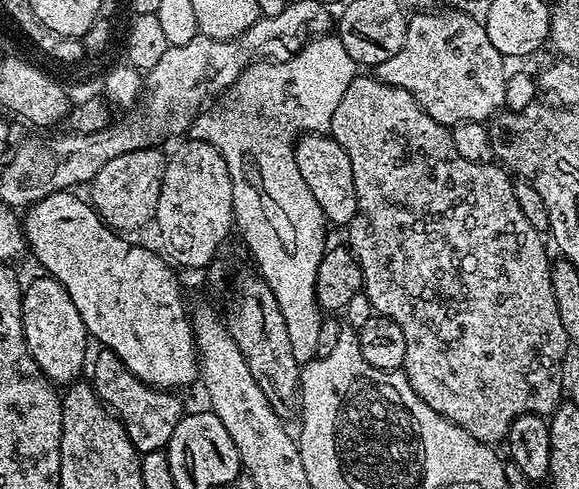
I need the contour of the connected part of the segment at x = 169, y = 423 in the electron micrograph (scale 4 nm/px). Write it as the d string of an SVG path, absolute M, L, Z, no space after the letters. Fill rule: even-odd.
M101 347L96 351L97 358L94 361L92 358L91 361L91 369L93 365L91 384L97 397L123 422L127 439L131 439L138 454L150 453L156 449L164 450L183 416L178 394L167 388L144 385L110 349Z

